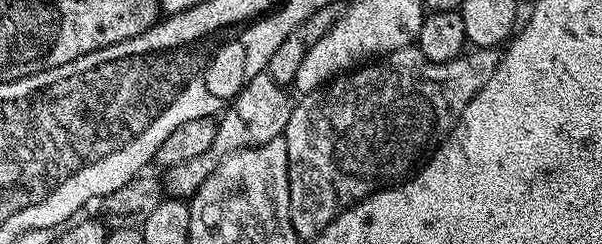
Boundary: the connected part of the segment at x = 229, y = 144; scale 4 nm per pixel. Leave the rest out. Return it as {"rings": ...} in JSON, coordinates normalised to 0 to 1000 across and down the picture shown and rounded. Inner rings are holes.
{"rings":[[[444,291],[422,307],[404,348],[379,418],[362,496],[362,553],[355,553],[355,590],[329,652],[314,652],[309,668],[296,668],[296,684],[271,697],[271,787],[286,816],[316,816],[349,734],[349,717],[384,627],[399,611],[429,602],[435,586],[449,586],[449,570],[470,561],[475,504],[482,504],[482,471],[488,426],[487,402],[478,402],[478,381],[467,336],[458,332]]]}

